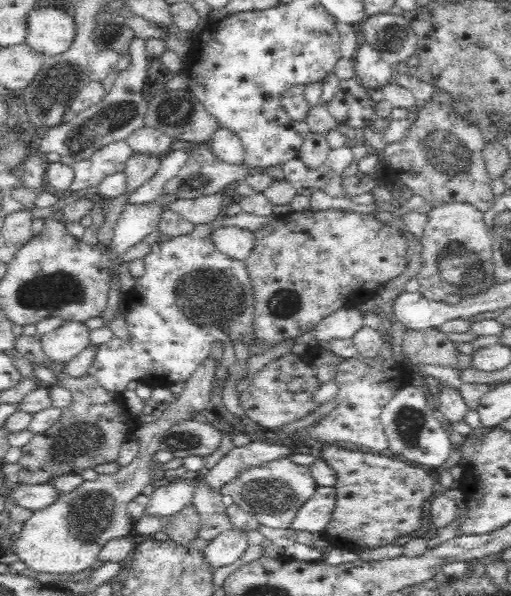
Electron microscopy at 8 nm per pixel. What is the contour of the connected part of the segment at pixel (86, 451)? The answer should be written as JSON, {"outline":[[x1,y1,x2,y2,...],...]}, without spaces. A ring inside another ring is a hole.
{"outline":[[47,357,42,364,52,372,56,384,72,394,70,404,60,410,60,418,43,433,35,434,22,448,19,458,20,471,16,479,22,484,42,484,52,478,94,468,99,463,118,459,120,446,131,438,132,418,126,413,120,394,106,390,93,376,82,374,73,378,65,371,65,363,50,361]]}

